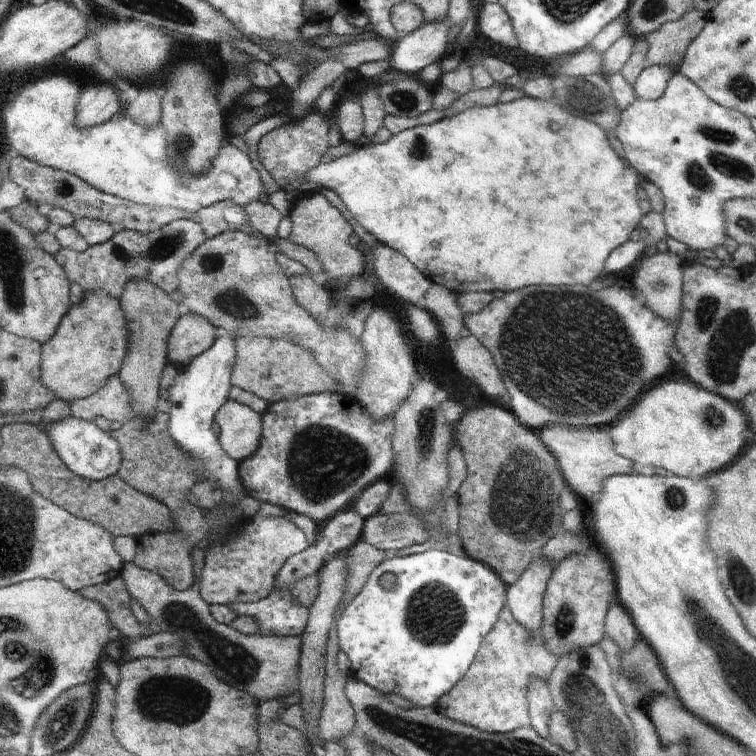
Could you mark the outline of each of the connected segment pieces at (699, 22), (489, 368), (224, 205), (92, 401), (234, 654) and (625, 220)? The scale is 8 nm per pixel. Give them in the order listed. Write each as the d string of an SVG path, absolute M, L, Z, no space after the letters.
M692 9L680 20L662 24L660 30L644 35L642 38L648 42L648 62L677 72L688 45L702 32L706 19L707 13Z
M459 336L452 343L452 358L460 374L476 382L486 396L500 399L507 393L493 356L475 336Z
M220 201L212 206L201 208L198 212L198 223L204 230L204 236L206 238L214 238L224 232L230 232L231 229L238 230L238 232L244 232L248 236L254 236L256 233L249 223L242 224L242 226L232 226L224 218L224 210L242 210L242 208L236 208L234 203L228 201Z
M112 376L104 388L86 398L69 401L71 416L78 420L93 421L102 416L112 422L126 424L134 416L130 406L130 394L117 376Z
M133 561L123 564L119 577L131 598L146 610L152 626L156 626L156 633L178 634L184 640L182 655L206 664L218 680L248 692L257 704L288 697L299 689L300 636L262 636L256 620L244 615L234 618L230 626L220 624L211 615L210 605L200 596L197 588L192 586L182 591L176 590L162 576L134 566Z
M524 97L511 103L496 103L492 106L470 108L453 117L414 127L390 140L373 145L357 146L350 155L335 158L330 163L320 163L310 172L305 172L302 181L318 184L319 190L329 189L338 194L354 220L370 232L378 242L389 246L405 256L430 281L448 288L459 295L466 292L499 292L500 294L520 290L532 284L546 286L570 286L590 284L604 272L604 260L620 244L628 242L630 232L640 225L643 216L638 194L640 174L624 164L610 148L602 128L580 116L572 116L566 108L556 106L554 101Z

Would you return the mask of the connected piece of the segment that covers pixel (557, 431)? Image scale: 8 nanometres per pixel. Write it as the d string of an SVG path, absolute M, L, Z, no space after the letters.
M548 425L542 427L538 438L540 442L555 456L561 473L573 492L582 499L602 492L602 482L609 476L636 475L634 463L620 456L614 450L614 440L608 427L569 427L564 425Z

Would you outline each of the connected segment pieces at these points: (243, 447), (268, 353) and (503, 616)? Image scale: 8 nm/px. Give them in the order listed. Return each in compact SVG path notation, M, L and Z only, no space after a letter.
M228 399L218 408L215 421L220 427L218 442L232 460L240 462L258 448L262 414L233 399Z
M257 336L236 337L234 344L236 360L232 368L232 386L252 392L259 398L264 398L269 404L282 400L296 400L300 396L320 392L343 394L340 384L324 370L322 364L316 362L316 356L299 344Z
M508 605L500 610L492 630L483 638L482 644L464 678L448 690L434 704L442 716L450 720L478 728L480 732L504 734L519 728L530 728L528 686L534 680L548 684L559 657L548 652L544 636L540 640L528 632L511 613Z

